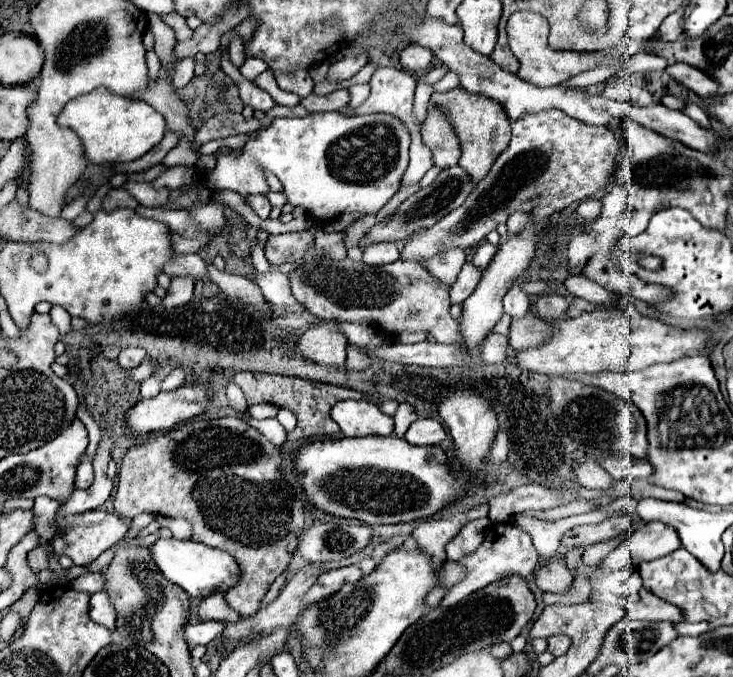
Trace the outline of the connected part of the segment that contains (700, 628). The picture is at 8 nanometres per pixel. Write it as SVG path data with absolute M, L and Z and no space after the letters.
M679 623L679 635L701 635L709 631L709 623Z

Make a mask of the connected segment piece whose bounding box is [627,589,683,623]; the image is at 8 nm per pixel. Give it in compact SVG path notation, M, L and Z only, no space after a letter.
M645 589L639 591L639 597L641 597L639 603L627 611L629 617L641 619L641 621L673 621L673 623L683 621L683 613L675 605L661 601L659 597L651 595Z

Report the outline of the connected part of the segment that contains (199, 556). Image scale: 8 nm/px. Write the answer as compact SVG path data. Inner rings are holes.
M159 537L149 547L149 551L151 551L151 559L155 559L155 565L159 567L159 571L163 571L165 579L179 585L181 589L185 589L189 593L189 597L207 597L215 591L225 593L239 579L239 567L235 563L235 559L229 553L207 547L203 543L179 541L175 537L171 537L171 539Z

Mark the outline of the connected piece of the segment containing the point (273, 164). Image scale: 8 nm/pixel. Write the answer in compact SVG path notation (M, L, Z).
M327 111L307 117L281 117L271 121L269 127L251 133L241 151L219 155L214 171L207 175L207 187L211 191L231 189L241 195L266 194L269 187L264 170L267 169L281 181L289 203L303 207L317 223L331 223L345 213L375 215L401 187L401 177L409 165L409 143L407 127L395 115L387 113L345 117L337 111Z

